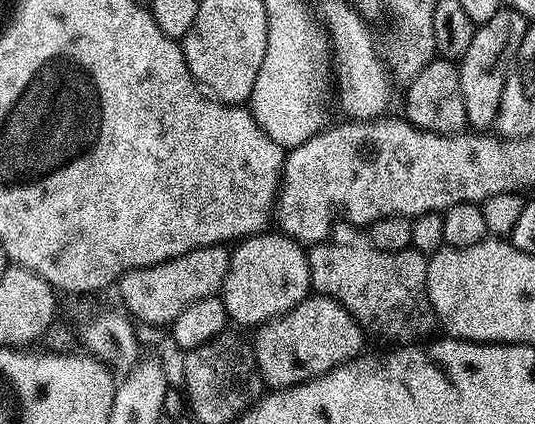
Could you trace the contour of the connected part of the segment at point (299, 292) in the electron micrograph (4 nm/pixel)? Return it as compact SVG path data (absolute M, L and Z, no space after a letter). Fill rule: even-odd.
M269 234L248 236L232 248L225 284L219 292L230 320L250 329L287 313L311 291L306 248L288 235Z

